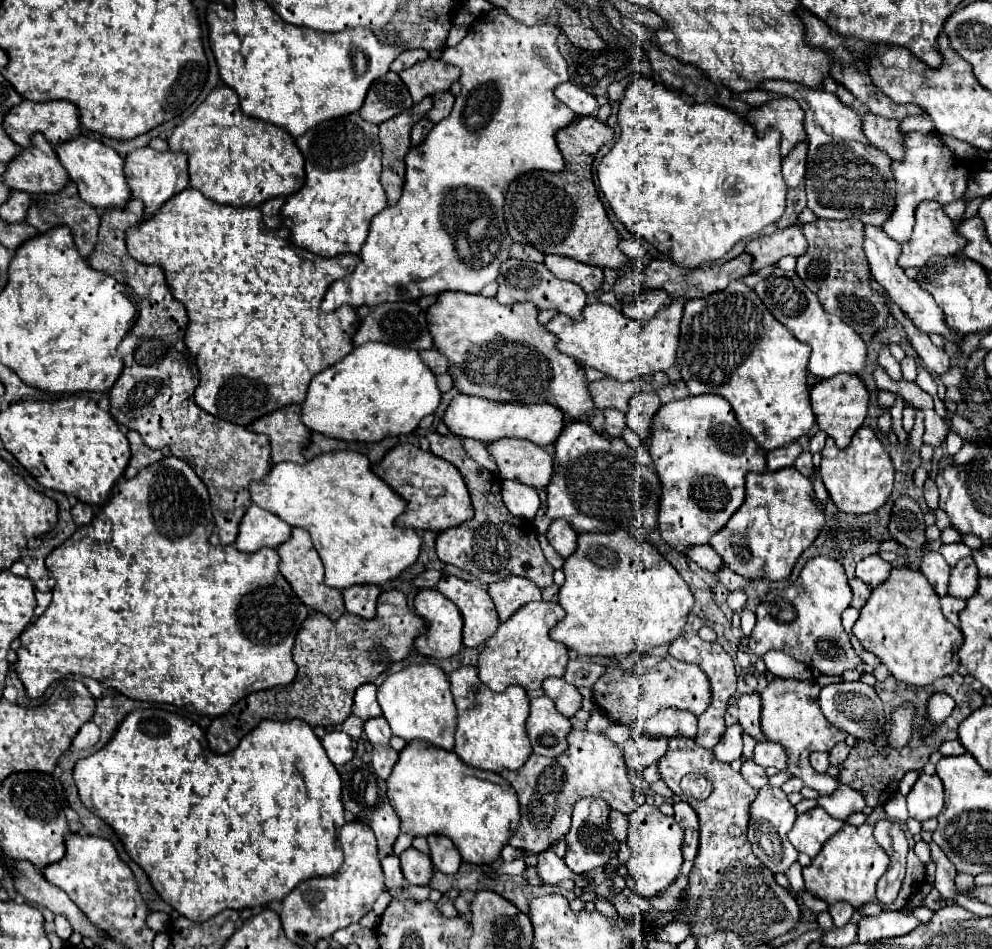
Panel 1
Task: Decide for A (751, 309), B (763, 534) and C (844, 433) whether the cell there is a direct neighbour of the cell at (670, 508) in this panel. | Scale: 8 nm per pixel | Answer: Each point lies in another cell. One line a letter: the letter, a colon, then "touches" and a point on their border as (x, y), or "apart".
A: touches (734, 416)
B: touches (742, 501)
C: apart

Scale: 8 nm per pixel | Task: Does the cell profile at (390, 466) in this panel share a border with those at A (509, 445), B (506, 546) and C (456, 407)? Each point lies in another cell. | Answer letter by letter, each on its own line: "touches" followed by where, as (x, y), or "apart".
A: apart
B: touches (465, 485)
C: apart

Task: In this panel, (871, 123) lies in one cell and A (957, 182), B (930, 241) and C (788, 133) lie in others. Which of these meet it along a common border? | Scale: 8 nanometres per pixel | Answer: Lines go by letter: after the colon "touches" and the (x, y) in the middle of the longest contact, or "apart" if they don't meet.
A: touches (903, 149)
B: apart
C: apart

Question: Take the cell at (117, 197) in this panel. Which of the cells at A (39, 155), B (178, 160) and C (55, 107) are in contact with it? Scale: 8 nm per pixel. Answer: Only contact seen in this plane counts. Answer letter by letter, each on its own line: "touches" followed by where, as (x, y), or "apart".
A: touches (60, 163)
B: touches (126, 178)
C: touches (68, 140)

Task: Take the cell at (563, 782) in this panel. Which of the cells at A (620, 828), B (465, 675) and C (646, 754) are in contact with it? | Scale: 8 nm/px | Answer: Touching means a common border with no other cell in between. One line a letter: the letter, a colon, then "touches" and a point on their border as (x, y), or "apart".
A: touches (620, 811)
B: touches (519, 768)
C: touches (623, 756)

